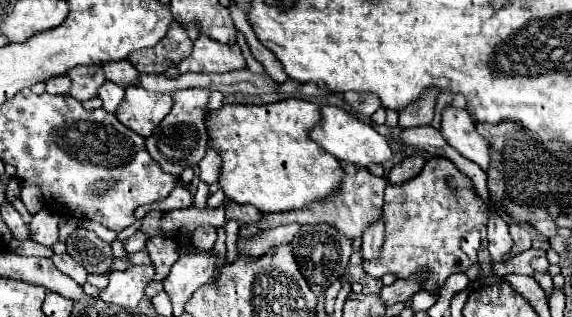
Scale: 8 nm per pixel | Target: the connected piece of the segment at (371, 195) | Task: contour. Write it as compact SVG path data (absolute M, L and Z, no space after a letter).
M342 162L342 168L344 168L346 176L344 176L344 184L342 184L342 194L338 194L338 198L330 198L330 202L314 202L314 206L310 210L294 210L294 214L264 214L264 220L260 226L240 228L240 234L256 234L258 230L268 230L272 226L298 222L298 224L330 224L350 240L362 238L364 230L368 226L374 226L382 218L386 180L372 176L368 172L368 168L362 168L362 166L350 166L350 164Z

